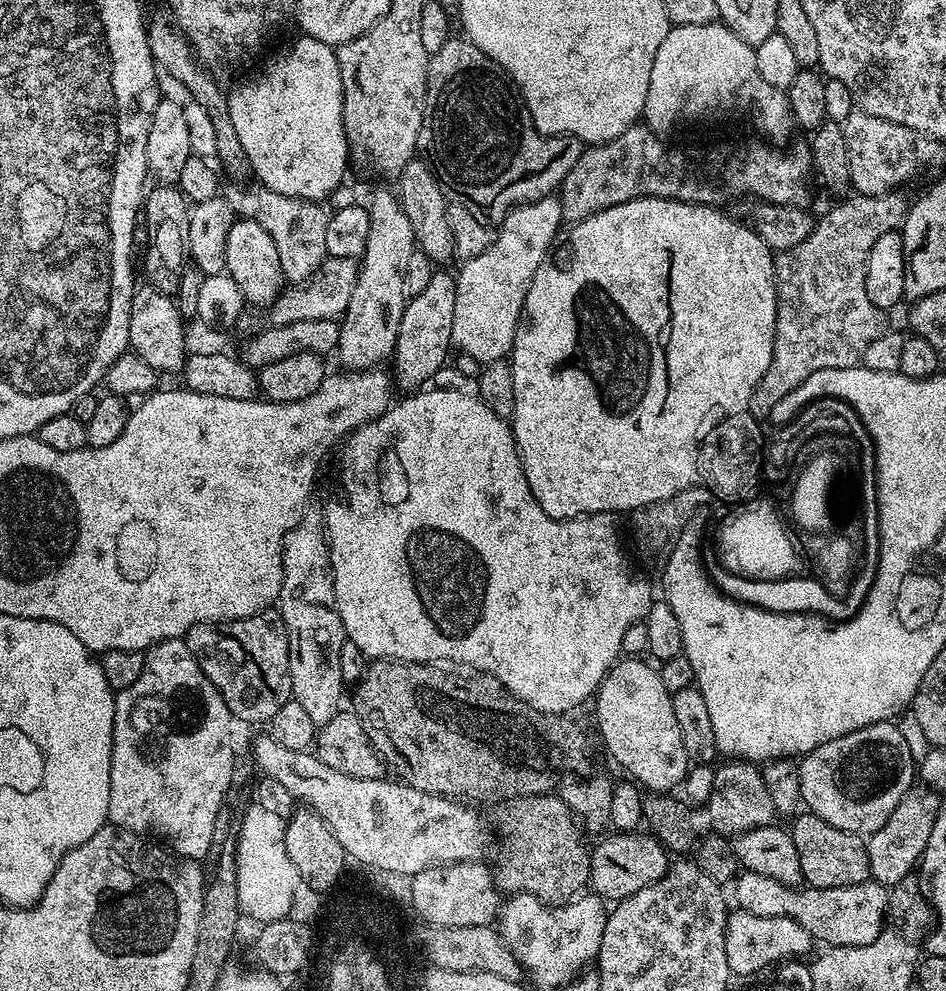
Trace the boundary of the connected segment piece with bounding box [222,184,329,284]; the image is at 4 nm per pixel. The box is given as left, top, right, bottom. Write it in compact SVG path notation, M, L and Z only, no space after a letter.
M230 184L225 190L223 187L222 197L235 215L251 218L270 234L278 249L284 278L292 284L304 283L327 259L326 226L329 213L317 201L295 199L293 196L278 194L261 184L253 185Z

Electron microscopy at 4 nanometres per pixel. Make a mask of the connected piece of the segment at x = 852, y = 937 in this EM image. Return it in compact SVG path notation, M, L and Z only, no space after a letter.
M743 871L736 884L736 896L743 911L754 913L758 917L788 917L798 922L817 941L826 942L829 947L869 945L881 932L886 923L889 911L889 889L885 884L875 880L858 883L855 886L832 888L795 888L793 885L778 882L776 879L766 878L756 872Z

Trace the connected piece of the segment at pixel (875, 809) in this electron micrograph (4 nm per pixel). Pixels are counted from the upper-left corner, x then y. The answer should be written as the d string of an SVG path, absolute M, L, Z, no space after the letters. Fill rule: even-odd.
M881 722L820 744L799 761L798 775L798 796L808 803L807 811L838 830L871 834L890 818L899 800L913 786L914 757L899 727Z

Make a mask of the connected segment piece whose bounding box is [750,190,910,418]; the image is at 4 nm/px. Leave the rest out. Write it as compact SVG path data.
M893 190L887 196L853 195L853 200L844 200L841 204L834 205L821 220L819 217L806 242L798 242L798 246L775 257L776 333L772 361L750 401L750 411L755 417L771 417L772 407L782 402L782 398L786 398L790 390L802 386L802 382L806 382L810 374L818 374L818 370L857 367L862 354L866 354L866 346L870 346L874 338L885 332L885 309L874 306L874 302L870 302L870 294L866 294L866 258L874 242L878 242L881 232L899 229L908 217L910 200L902 193L903 191Z

